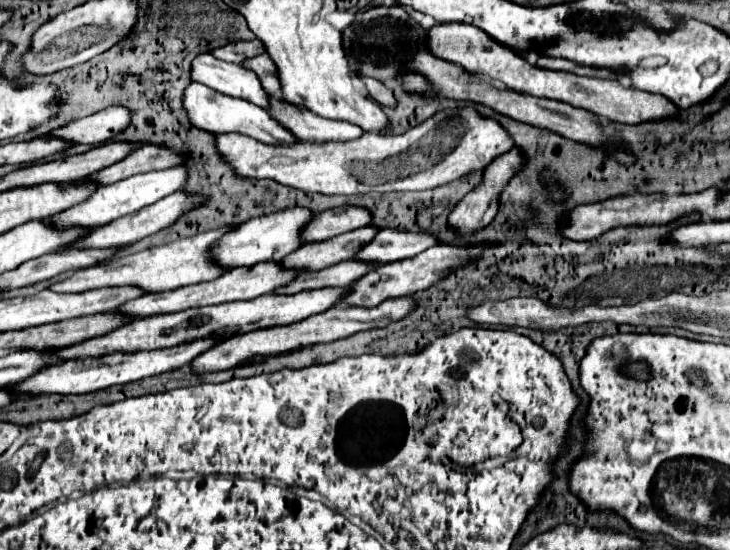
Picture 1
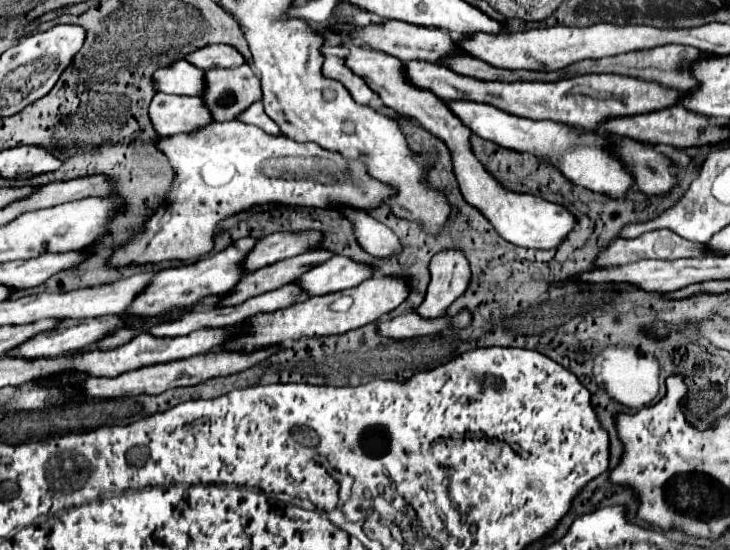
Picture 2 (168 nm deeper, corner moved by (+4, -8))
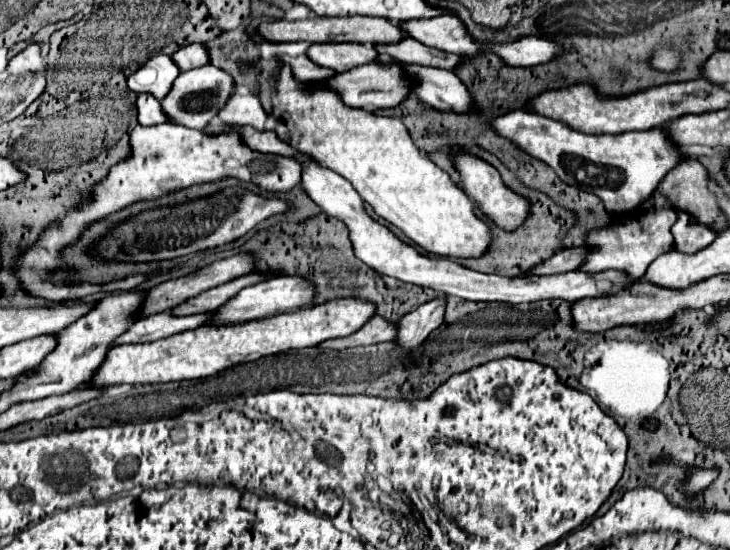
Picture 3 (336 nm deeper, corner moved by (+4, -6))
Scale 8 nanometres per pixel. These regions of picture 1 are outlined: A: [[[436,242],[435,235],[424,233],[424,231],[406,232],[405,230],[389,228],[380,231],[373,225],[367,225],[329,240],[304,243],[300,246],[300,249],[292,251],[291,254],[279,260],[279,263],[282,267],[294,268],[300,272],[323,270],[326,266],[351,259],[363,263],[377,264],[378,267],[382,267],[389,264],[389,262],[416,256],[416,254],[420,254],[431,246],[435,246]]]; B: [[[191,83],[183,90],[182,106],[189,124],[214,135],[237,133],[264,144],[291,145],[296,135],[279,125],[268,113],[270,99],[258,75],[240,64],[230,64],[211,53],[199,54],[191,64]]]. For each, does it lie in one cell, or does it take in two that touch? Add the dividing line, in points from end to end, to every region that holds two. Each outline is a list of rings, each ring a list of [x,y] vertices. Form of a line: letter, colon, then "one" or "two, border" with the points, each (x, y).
A: two, border (380, 231), (367, 241), (352, 256), (353, 258)
B: two, border (191, 81), (207, 85), (220, 93), (250, 101), (267, 111)

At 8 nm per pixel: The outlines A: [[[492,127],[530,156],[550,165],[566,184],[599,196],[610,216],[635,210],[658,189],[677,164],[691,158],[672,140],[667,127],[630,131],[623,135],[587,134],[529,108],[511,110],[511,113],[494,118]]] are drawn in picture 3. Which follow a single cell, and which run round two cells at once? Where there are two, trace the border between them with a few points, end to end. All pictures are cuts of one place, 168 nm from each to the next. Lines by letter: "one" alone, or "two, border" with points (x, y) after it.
A: one

